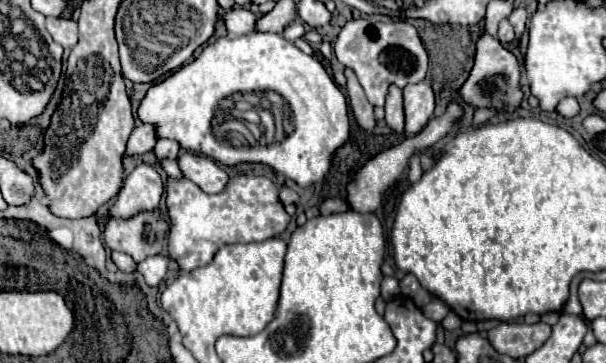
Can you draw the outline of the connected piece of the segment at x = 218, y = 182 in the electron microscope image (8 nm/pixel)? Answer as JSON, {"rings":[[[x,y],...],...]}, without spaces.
{"rings":[[[184,152],[178,156],[178,166],[184,174],[184,178],[192,180],[198,188],[202,188],[208,194],[218,194],[224,190],[228,182],[228,174],[208,156]]]}

